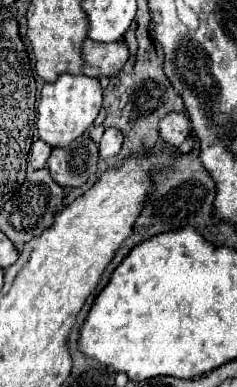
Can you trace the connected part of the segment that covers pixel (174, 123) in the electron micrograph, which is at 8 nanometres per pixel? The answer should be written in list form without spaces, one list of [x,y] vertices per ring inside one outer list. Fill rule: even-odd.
[[[172,111],[160,121],[160,141],[178,149],[184,143],[184,139],[188,137],[190,129],[192,127],[190,127],[188,117],[184,113]]]

